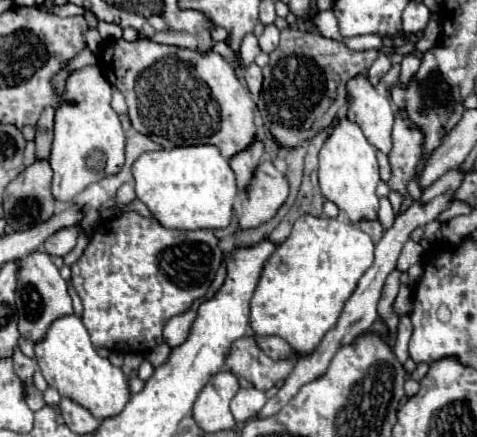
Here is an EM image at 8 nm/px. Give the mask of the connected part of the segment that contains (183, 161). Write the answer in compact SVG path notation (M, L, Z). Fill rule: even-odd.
M213 145L175 147L161 151L147 151L133 163L135 193L151 215L165 229L195 231L195 229L225 229L231 223L233 201L237 195L235 175L229 159Z

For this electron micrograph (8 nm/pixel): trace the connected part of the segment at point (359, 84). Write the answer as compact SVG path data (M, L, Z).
M365 73L355 75L347 83L347 117L361 127L367 141L379 151L389 153L389 133L393 129L393 105L373 87Z

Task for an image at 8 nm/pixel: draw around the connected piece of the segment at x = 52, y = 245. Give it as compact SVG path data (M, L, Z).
M71 225L71 227L65 227L65 229L59 229L57 233L53 233L53 237L49 237L43 245L43 249L49 253L49 255L67 255L73 247L75 247L75 241L77 241L77 235L79 235L81 227L79 225Z

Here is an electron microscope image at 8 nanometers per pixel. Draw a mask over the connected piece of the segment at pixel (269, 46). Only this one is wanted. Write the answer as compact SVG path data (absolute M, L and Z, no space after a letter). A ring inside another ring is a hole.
M267 25L263 35L261 35L261 49L265 53L271 53L275 47L277 47L277 41L279 41L279 29L275 25Z

